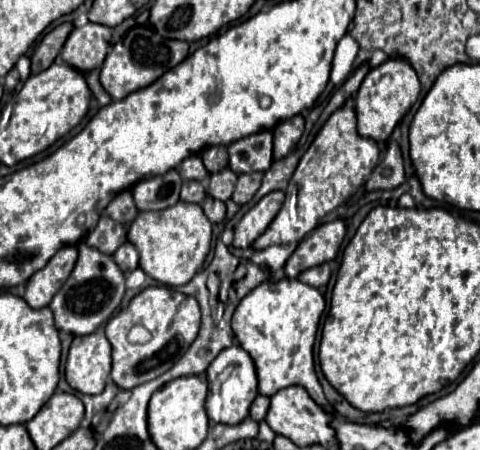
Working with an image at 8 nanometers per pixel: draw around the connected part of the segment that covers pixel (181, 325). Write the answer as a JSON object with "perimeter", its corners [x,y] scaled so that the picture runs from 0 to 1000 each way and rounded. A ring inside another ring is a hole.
{"perimeter":[[[313,636],[283,653],[267,684],[250,689],[221,720],[221,751],[233,764],[233,844],[246,862],[283,862],[313,849],[354,822],[379,787],[396,773],[417,729],[417,684],[404,658],[388,658],[350,636]],[[279,720],[296,720],[317,738],[317,756],[304,764],[271,764],[263,756],[267,733]]]}

